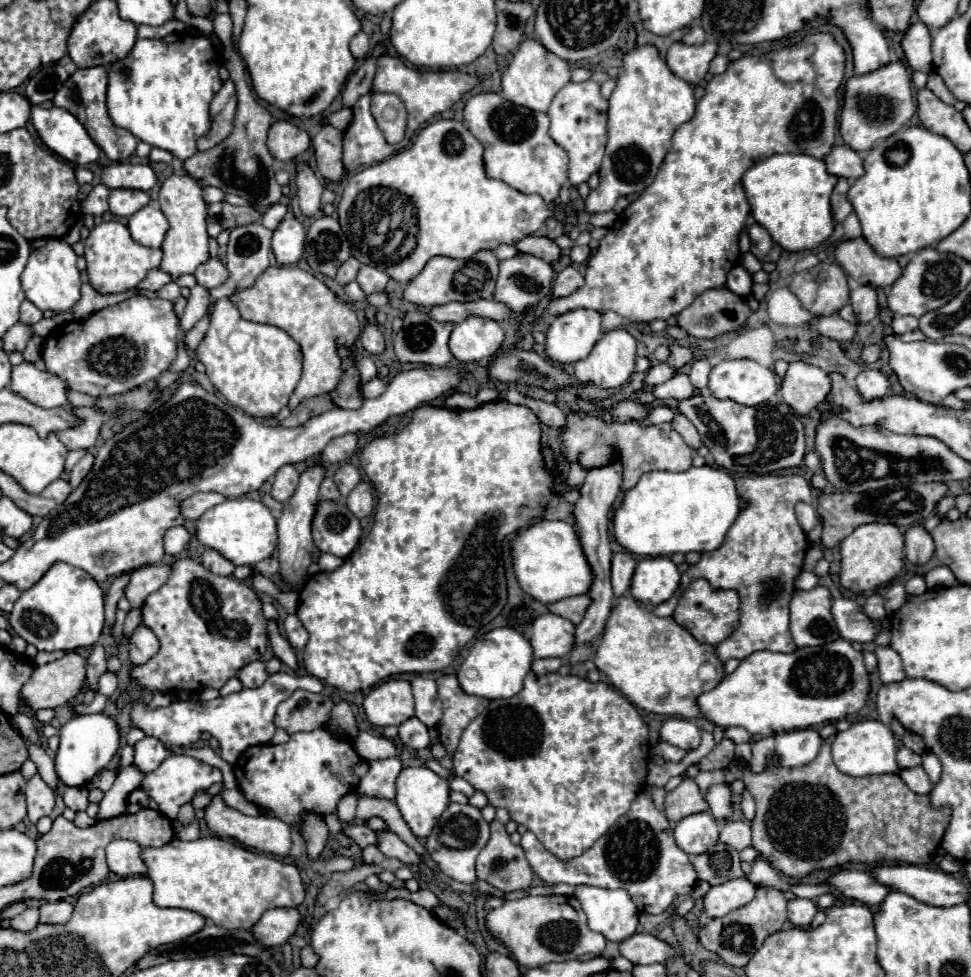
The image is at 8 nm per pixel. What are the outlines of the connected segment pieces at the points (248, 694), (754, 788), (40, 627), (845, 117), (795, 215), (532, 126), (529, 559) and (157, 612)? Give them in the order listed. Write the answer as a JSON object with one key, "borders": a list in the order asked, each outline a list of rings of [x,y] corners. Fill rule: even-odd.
{"borders":[[[[274,672],[260,688],[244,688],[238,694],[218,696],[210,702],[200,700],[176,700],[166,708],[152,710],[142,702],[134,702],[132,708],[132,724],[144,730],[146,736],[160,738],[166,746],[184,746],[188,748],[192,740],[198,740],[202,732],[210,732],[220,742],[220,756],[228,764],[254,744],[268,744],[274,736],[274,714],[280,702],[290,698],[298,688],[306,688],[310,692],[322,692],[324,684],[314,676],[294,676],[288,672]]],[[[828,736],[820,748],[820,754],[808,764],[808,766],[802,766],[802,768],[778,768],[778,770],[768,770],[762,772],[762,774],[752,774],[748,767],[744,764],[733,761],[725,769],[725,780],[728,784],[731,784],[734,780],[744,780],[746,784],[746,790],[752,794],[754,802],[756,802],[756,818],[752,822],[752,846],[760,852],[762,858],[766,858],[774,868],[778,868],[780,872],[784,872],[786,876],[792,876],[792,878],[802,878],[806,874],[810,874],[812,870],[818,870],[818,868],[834,868],[834,866],[840,866],[840,864],[846,864],[846,862],[880,862],[880,860],[888,860],[888,862],[900,862],[900,864],[928,864],[928,858],[930,854],[940,846],[942,842],[942,836],[944,836],[944,830],[946,830],[946,824],[950,820],[950,808],[948,806],[940,806],[940,808],[932,808],[930,804],[930,796],[924,794],[914,794],[910,788],[906,788],[906,784],[900,780],[898,774],[878,774],[878,776],[866,776],[866,778],[852,778],[852,776],[846,776],[842,774],[834,762],[832,762],[832,754],[830,754],[830,746],[834,742],[836,736]]],[[[58,562],[42,576],[42,580],[38,580],[38,584],[22,592],[8,618],[16,634],[38,650],[70,652],[88,648],[98,642],[104,628],[104,592],[88,572]]],[[[902,60],[890,62],[874,72],[852,76],[844,86],[844,104],[840,112],[840,136],[856,152],[870,150],[876,142],[896,134],[916,114],[912,96],[912,78]]],[[[774,154],[742,176],[752,216],[790,252],[812,250],[834,232],[830,194],[836,182],[838,178],[826,172],[824,160],[808,154]]],[[[484,92],[466,102],[464,118],[484,146],[484,166],[490,178],[502,180],[522,194],[540,194],[546,202],[558,198],[558,188],[568,180],[568,156],[548,134],[548,114],[510,104],[502,94]]],[[[540,520],[518,534],[512,544],[512,558],[522,590],[544,604],[570,596],[582,596],[590,590],[594,580],[594,572],[582,550],[578,530],[560,520]]],[[[192,558],[174,562],[168,582],[146,598],[142,608],[142,622],[160,640],[160,650],[146,664],[134,666],[128,676],[134,684],[138,684],[146,692],[174,694],[180,690],[188,692],[202,692],[206,688],[220,690],[232,676],[240,672],[240,668],[244,668],[252,660],[262,658],[268,646],[266,618],[262,614],[262,602],[258,600],[256,592],[246,582],[242,580],[238,582],[234,576],[218,576]]]]}

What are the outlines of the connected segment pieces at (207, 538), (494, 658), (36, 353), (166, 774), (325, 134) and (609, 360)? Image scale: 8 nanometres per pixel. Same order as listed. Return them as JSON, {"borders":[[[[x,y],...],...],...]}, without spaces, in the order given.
{"borders":[[[[250,498],[226,500],[210,508],[210,512],[206,512],[206,516],[202,516],[202,520],[196,522],[196,536],[204,546],[218,550],[236,566],[238,564],[256,566],[258,562],[270,558],[278,546],[276,520],[272,512],[264,502],[250,500]]],[[[494,628],[474,642],[468,658],[460,666],[458,680],[466,694],[482,696],[488,700],[512,698],[522,692],[522,684],[532,668],[532,660],[532,644],[520,632],[514,628]]],[[[32,336],[32,338],[30,338],[30,342],[28,342],[26,350],[22,352],[26,362],[36,362],[36,360],[40,358],[40,348],[42,348],[42,342],[44,342],[44,340],[42,340],[40,336]]],[[[172,754],[170,758],[166,758],[154,772],[146,774],[144,780],[142,780],[142,790],[146,794],[150,794],[156,804],[158,804],[158,810],[162,814],[166,814],[170,820],[174,820],[178,816],[178,810],[182,804],[188,804],[192,802],[192,798],[200,792],[200,790],[208,790],[212,784],[216,782],[222,782],[222,772],[214,766],[208,766],[192,756],[184,756],[184,754]]],[[[322,126],[314,138],[314,154],[322,176],[330,182],[338,182],[344,174],[342,164],[342,132],[332,126]]],[[[626,330],[604,332],[588,358],[574,364],[576,378],[602,388],[622,386],[634,372],[636,340]]]]}

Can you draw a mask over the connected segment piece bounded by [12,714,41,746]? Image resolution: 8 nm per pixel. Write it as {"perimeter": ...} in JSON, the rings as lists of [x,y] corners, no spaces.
{"perimeter":[[[17,714],[12,717],[12,726],[33,743],[41,746],[40,733],[36,731],[32,717],[25,714]]]}

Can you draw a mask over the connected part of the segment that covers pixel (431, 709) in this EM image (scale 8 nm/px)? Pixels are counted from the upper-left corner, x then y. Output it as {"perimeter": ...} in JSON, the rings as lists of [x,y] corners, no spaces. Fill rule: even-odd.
{"perimeter":[[[416,674],[412,680],[414,702],[416,702],[416,718],[422,720],[428,728],[436,726],[442,716],[442,702],[438,698],[438,688],[434,678],[426,674]]]}

